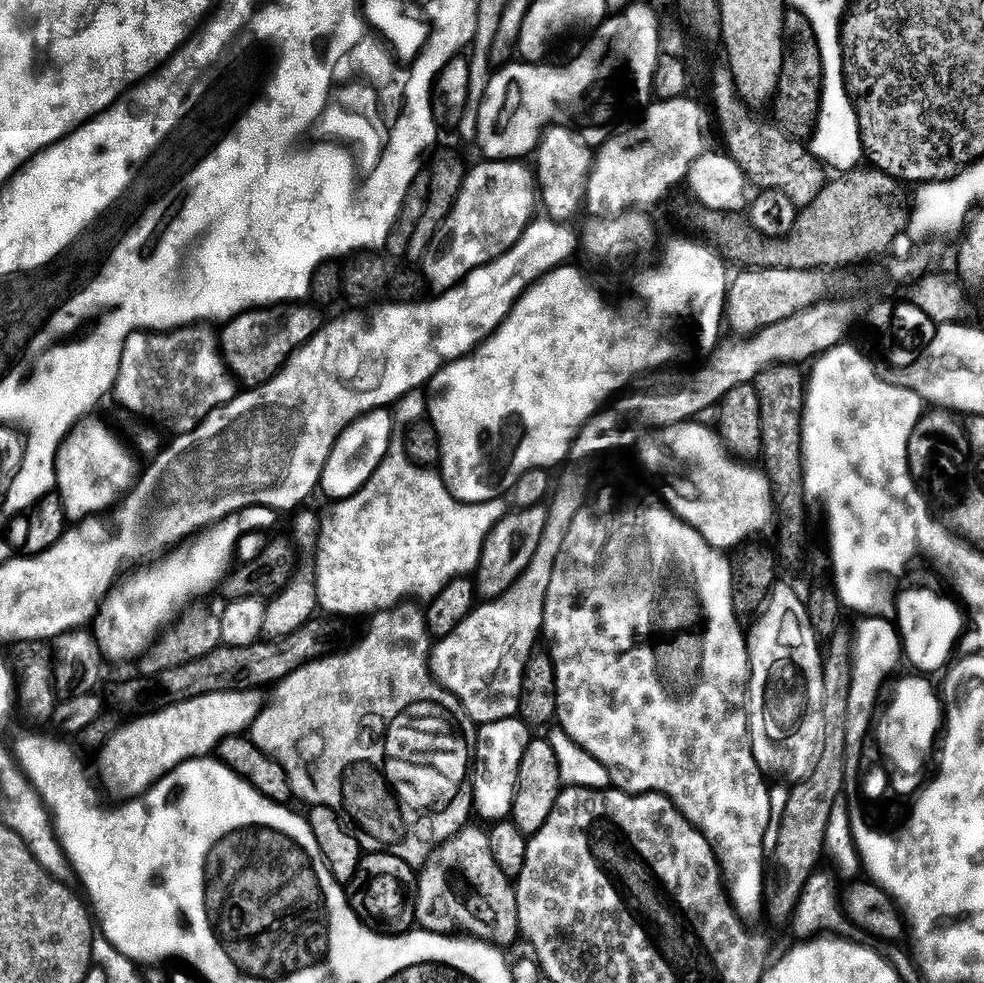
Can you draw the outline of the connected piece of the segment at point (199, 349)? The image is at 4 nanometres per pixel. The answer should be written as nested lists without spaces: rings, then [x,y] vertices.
[[[189,326],[173,328],[170,332],[132,332],[122,350],[122,362],[114,389],[114,396],[120,399],[121,406],[136,416],[145,416],[161,424],[171,434],[179,434],[194,430],[214,409],[229,404],[238,394],[238,384],[229,371],[217,333],[212,333],[208,328],[211,327]]]

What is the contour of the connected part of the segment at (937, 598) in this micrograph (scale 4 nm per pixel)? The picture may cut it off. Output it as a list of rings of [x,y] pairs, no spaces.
[[[906,588],[899,593],[894,612],[895,615],[898,614],[896,624],[904,636],[904,653],[909,665],[925,674],[933,674],[932,672],[940,669],[943,671],[951,661],[950,654],[954,644],[959,643],[966,628],[963,609],[958,604],[956,606],[952,601],[932,592],[930,588],[922,591]]]

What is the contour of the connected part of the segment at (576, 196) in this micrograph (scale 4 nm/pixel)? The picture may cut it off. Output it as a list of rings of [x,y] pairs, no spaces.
[[[553,126],[540,137],[540,147],[534,153],[534,180],[538,185],[538,196],[548,207],[547,215],[557,222],[571,221],[571,216],[580,208],[580,203],[588,196],[588,177],[594,163],[593,149],[573,129]]]

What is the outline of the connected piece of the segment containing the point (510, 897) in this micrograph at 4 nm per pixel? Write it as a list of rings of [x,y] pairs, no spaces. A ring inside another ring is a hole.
[[[467,826],[437,848],[420,876],[418,872],[415,923],[425,932],[467,934],[508,950],[520,936],[516,889],[509,876],[502,874],[502,866],[494,862],[488,832]]]

